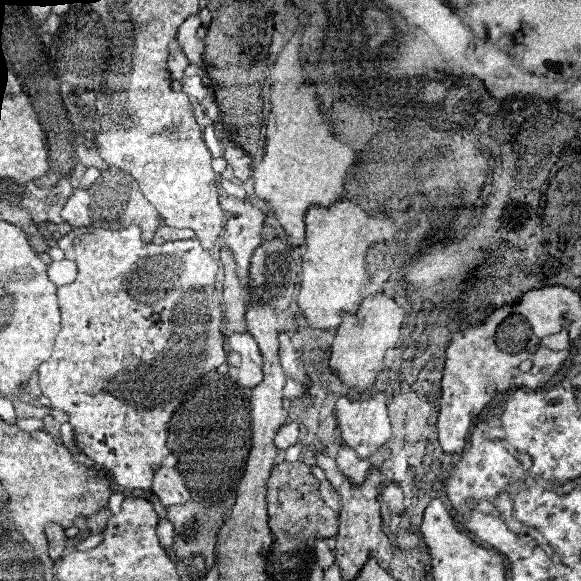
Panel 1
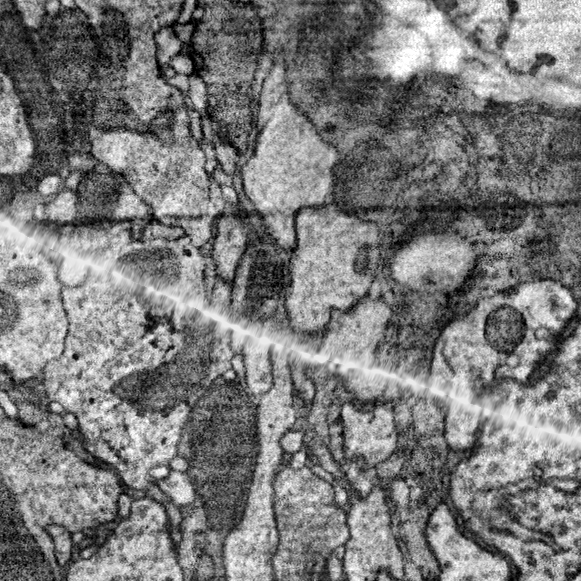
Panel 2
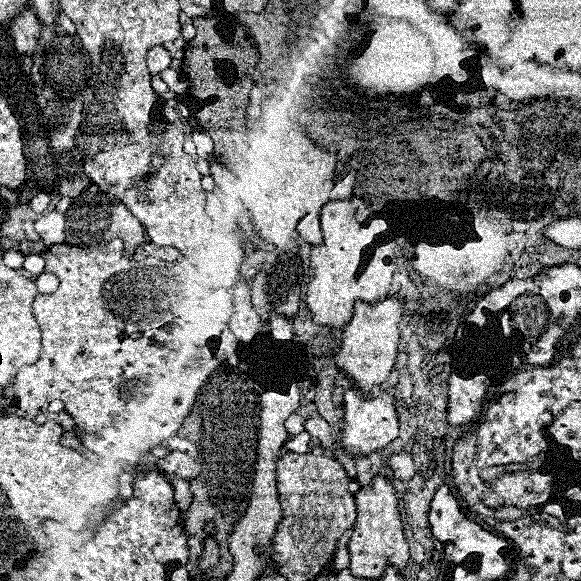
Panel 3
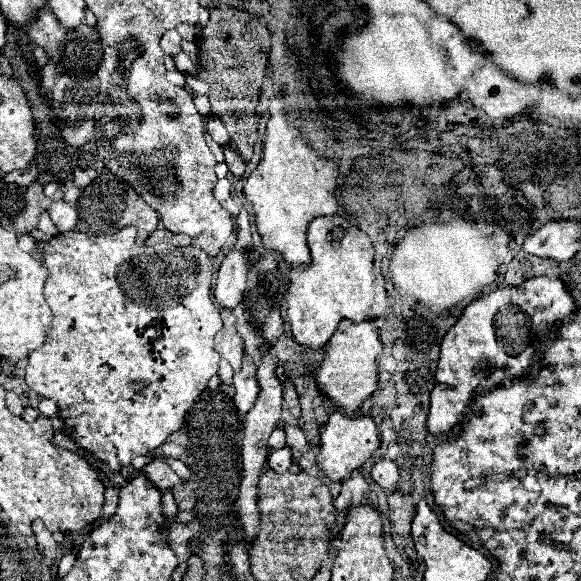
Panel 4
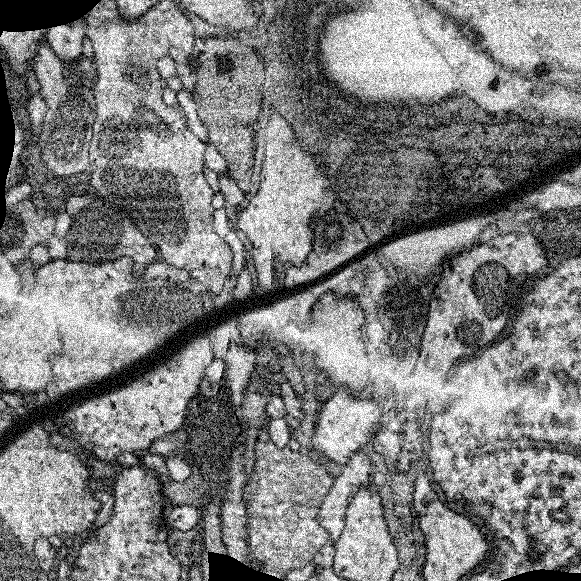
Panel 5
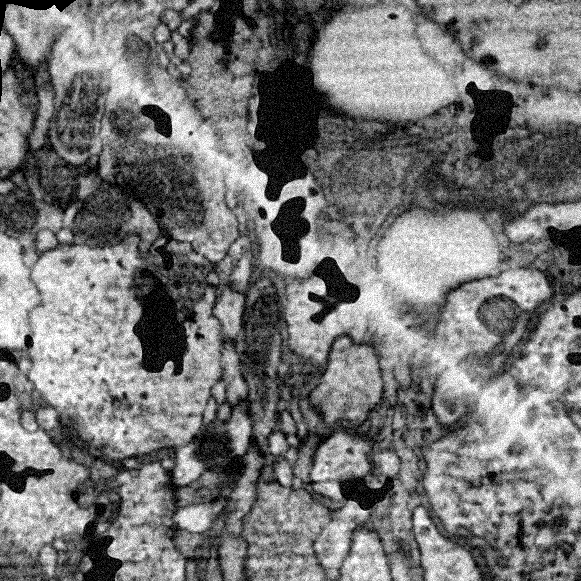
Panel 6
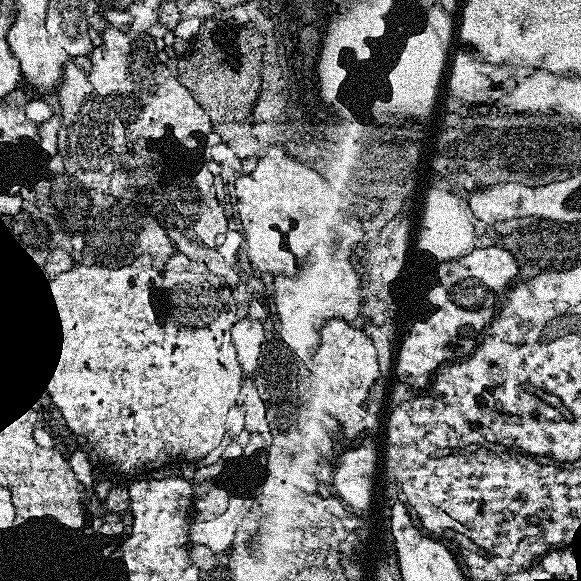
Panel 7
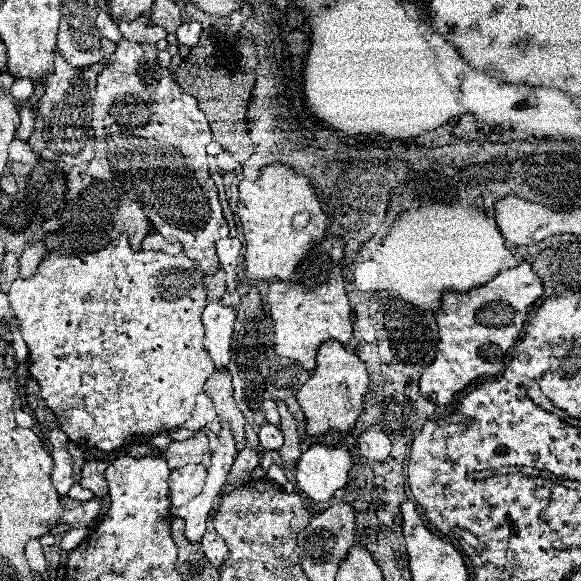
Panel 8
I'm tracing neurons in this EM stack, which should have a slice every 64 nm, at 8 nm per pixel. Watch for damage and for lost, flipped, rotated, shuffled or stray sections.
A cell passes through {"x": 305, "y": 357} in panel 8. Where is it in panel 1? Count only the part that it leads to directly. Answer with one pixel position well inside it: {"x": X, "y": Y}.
{"x": 347, "y": 258}

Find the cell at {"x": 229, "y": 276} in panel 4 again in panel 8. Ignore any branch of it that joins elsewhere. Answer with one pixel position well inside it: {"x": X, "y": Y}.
{"x": 219, "y": 321}

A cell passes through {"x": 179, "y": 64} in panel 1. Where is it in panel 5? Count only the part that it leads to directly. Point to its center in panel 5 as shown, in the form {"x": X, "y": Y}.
{"x": 167, "y": 65}

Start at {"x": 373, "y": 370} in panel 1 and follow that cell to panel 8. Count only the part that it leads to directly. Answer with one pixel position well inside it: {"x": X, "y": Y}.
{"x": 331, "y": 402}

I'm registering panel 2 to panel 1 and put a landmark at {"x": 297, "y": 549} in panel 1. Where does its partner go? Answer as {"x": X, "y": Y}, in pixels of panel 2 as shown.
{"x": 306, "y": 553}

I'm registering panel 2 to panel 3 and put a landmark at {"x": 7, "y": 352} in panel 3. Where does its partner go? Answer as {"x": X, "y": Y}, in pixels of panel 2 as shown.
{"x": 31, "y": 341}

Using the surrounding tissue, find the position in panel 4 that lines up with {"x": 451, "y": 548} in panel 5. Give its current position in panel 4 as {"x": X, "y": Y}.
{"x": 447, "y": 573}

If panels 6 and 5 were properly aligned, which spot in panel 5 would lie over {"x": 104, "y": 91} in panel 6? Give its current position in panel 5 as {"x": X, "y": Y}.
{"x": 92, "y": 111}

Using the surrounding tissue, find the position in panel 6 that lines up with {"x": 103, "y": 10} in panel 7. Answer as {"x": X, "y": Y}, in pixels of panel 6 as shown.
{"x": 105, "y": 10}

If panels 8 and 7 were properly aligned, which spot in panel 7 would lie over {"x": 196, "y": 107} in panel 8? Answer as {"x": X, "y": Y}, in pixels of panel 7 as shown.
{"x": 194, "y": 103}

